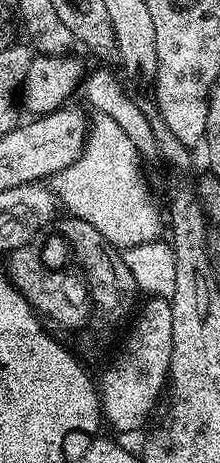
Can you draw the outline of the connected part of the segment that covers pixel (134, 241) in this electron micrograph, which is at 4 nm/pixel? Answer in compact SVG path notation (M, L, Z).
M95 114L89 124L83 154L76 162L69 164L69 168L50 178L49 189L55 195L58 205L67 211L70 217L89 220L89 224L93 224L93 228L97 228L97 232L101 232L101 236L105 236L105 240L111 243L112 247L126 248L153 242L162 235L159 234L162 230L164 233L165 218L164 215L163 218L159 215L159 206L143 179L142 165L144 166L144 163L137 148L133 148L133 140L125 136L125 128L121 128L109 116Z

